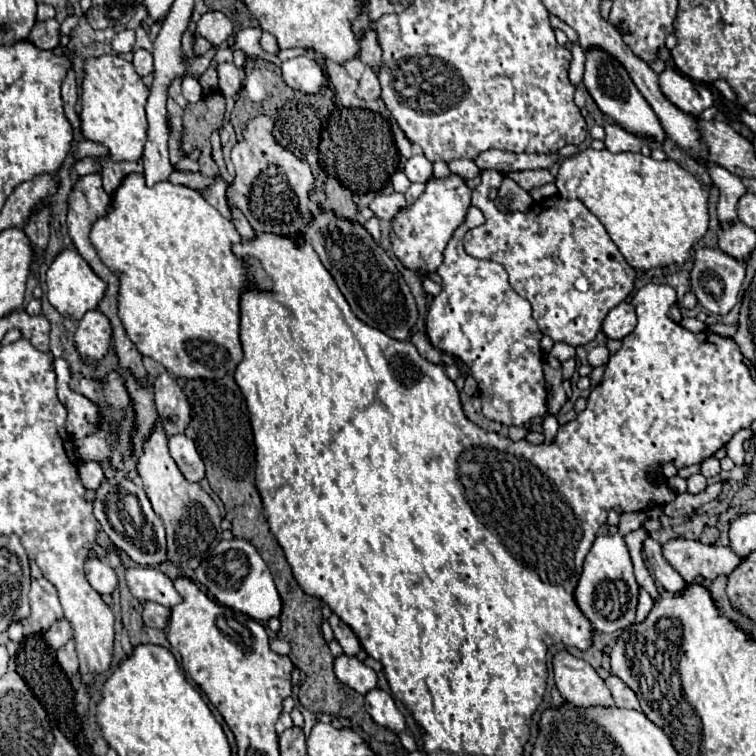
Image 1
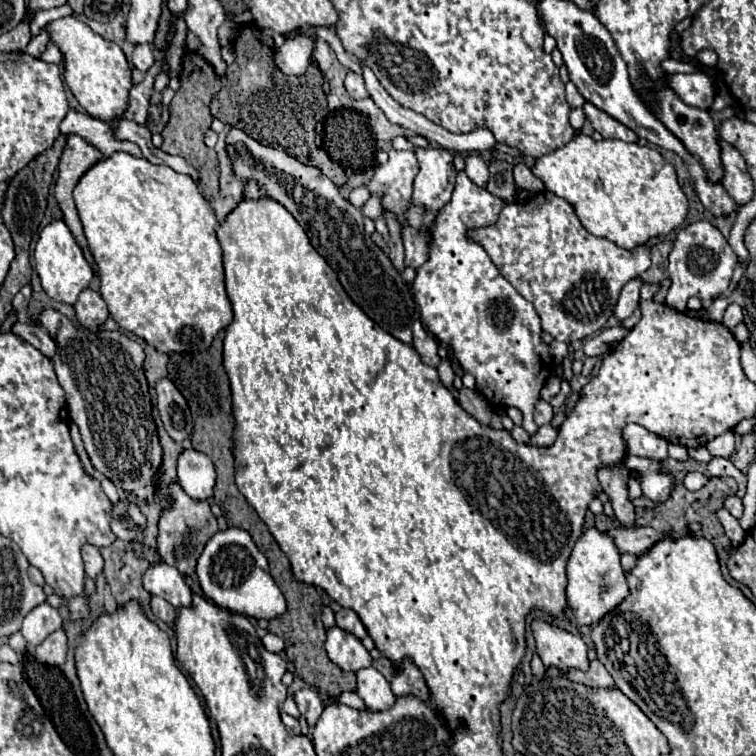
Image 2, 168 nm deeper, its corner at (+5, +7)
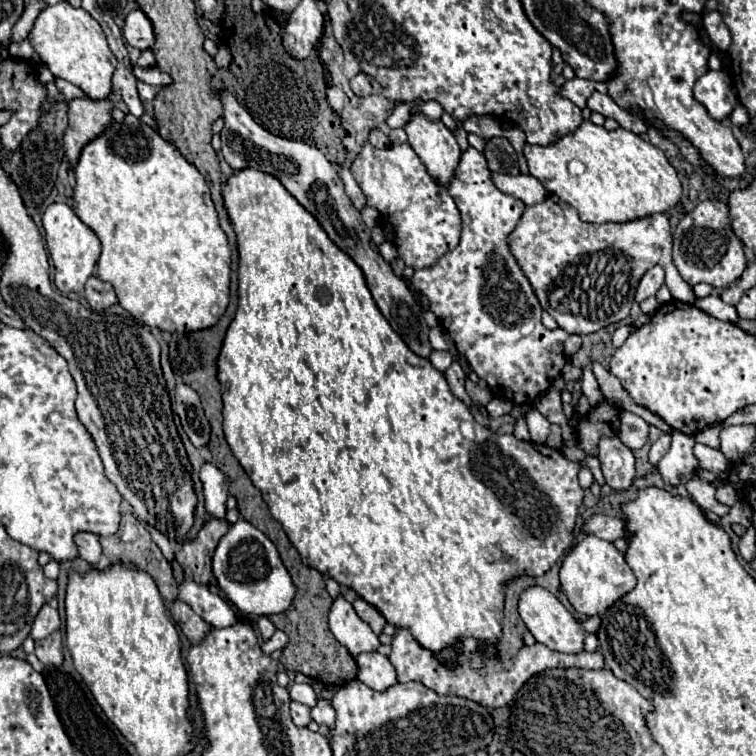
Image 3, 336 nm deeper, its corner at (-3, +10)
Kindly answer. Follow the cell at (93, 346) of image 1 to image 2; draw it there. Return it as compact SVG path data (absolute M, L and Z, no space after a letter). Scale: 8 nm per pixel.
M84 289L74 305L78 323L84 329L98 329L108 319L106 301L94 289Z

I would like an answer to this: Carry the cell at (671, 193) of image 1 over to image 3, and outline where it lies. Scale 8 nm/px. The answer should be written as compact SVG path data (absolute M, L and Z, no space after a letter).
M582 120L576 132L560 136L548 146L526 142L524 158L530 174L542 182L550 194L556 194L562 202L576 208L584 222L630 222L648 214L666 212L674 208L682 196L676 170L664 152L624 128L610 132L590 120Z

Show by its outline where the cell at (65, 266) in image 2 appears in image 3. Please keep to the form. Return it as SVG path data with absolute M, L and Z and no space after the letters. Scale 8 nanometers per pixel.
M56 202L50 204L42 216L42 224L46 230L46 248L54 262L54 284L60 292L82 292L86 280L96 272L96 262L100 258L100 240L92 232L92 228L84 226L80 218L68 204Z

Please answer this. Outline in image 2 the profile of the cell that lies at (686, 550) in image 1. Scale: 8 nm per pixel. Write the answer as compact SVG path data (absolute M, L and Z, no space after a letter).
M618 527L608 531L608 535L614 537L614 543L622 553L634 553L638 557L648 553L648 549L656 545L656 541L662 541L666 537L664 531L658 531L652 527L636 527L636 529Z

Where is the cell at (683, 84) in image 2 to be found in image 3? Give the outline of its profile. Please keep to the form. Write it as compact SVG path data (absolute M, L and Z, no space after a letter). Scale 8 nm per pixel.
M710 70L708 74L704 74L694 86L694 96L718 122L730 116L738 104L738 90L732 84L732 78L722 70Z

